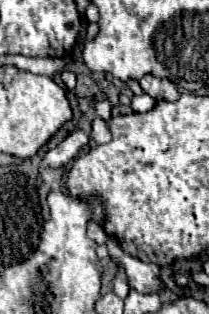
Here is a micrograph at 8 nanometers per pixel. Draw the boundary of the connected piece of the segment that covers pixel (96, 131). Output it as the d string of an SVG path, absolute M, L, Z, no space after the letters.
M97 118L92 122L90 136L98 145L106 144L112 140L105 120Z

